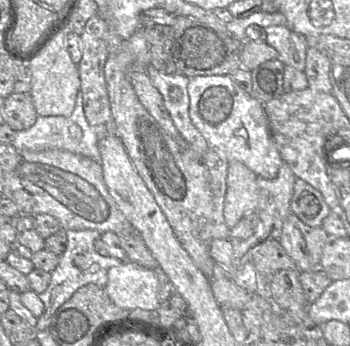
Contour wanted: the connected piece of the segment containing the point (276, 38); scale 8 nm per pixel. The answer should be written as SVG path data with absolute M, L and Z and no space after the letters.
M287 25L269 26L265 30L267 33L265 42L278 51L279 59L285 65L304 71L308 49L305 37Z

